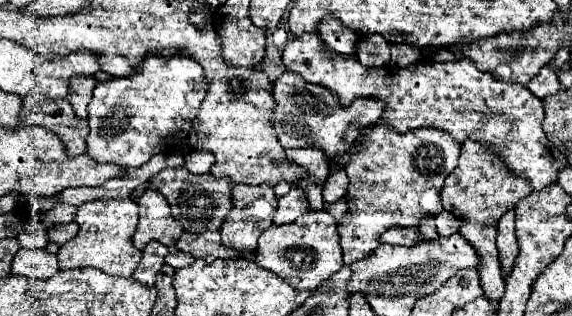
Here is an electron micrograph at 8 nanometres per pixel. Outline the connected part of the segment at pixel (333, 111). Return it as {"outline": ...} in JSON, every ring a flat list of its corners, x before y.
{"outline":[[284,72,274,82,272,94,276,100,272,122,278,134,278,142,284,148,302,148,302,146,320,148,326,152,330,160,342,154,346,144,350,144,356,138,358,130,374,124,384,110,384,102,380,100,354,100,348,108,342,108,338,98,334,98,334,94,330,94,326,88,318,84,308,84,294,72]]}

